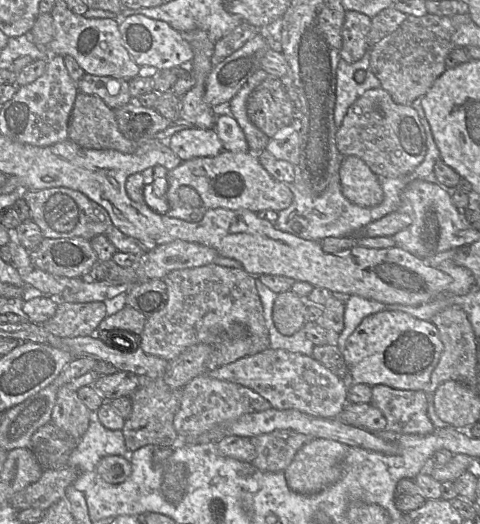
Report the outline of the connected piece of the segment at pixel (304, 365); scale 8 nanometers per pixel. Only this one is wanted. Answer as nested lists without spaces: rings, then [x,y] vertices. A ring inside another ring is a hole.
[[[268,348],[260,353],[243,357],[233,363],[210,369],[207,375],[248,387],[266,399],[272,408],[279,410],[295,409],[318,417],[336,418],[348,403],[347,392],[349,386],[345,381],[316,361],[312,356],[293,353],[284,349]]]

